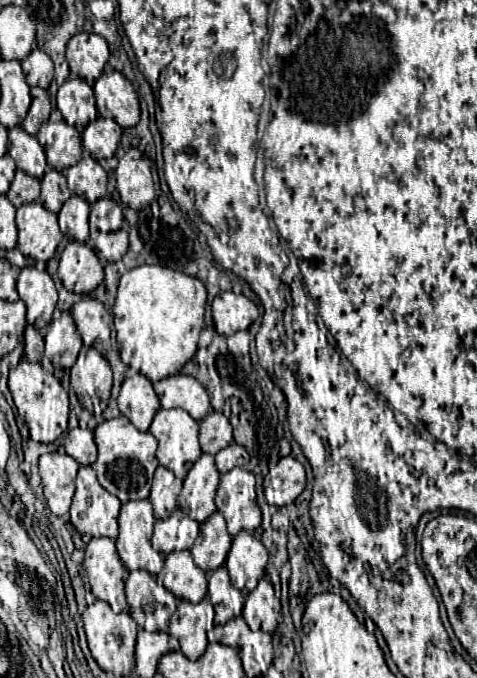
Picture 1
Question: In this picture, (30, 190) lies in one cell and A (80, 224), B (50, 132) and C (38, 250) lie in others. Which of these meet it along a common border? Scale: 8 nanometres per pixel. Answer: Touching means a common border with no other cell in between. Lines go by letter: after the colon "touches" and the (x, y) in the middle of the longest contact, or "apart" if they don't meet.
A: apart
B: apart
C: touches (26, 203)

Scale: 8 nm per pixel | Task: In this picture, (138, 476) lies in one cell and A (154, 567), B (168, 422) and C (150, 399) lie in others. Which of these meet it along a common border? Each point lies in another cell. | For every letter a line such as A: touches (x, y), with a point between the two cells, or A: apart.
A: touches (134, 499)
B: touches (157, 445)
C: touches (133, 424)

